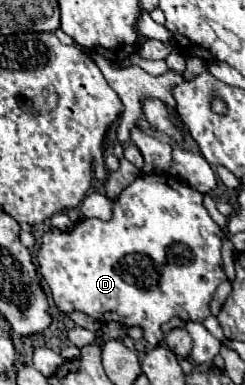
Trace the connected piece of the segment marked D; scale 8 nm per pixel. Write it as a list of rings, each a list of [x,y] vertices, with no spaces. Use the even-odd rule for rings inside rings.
[[[141,175],[137,177],[115,201],[113,201],[113,219],[109,221],[101,221],[101,219],[83,219],[79,221],[71,231],[65,233],[45,233],[41,239],[41,249],[37,253],[37,267],[39,267],[39,275],[45,279],[51,297],[57,305],[57,309],[61,313],[85,313],[97,321],[115,321],[121,323],[125,327],[135,327],[139,325],[143,329],[143,339],[151,345],[159,345],[161,343],[161,325],[167,323],[173,317],[179,317],[183,321],[205,321],[211,311],[209,311],[209,303],[215,295],[215,289],[219,287],[219,283],[225,279],[223,273],[223,263],[221,263],[221,227],[211,219],[211,215],[207,213],[207,209],[203,207],[203,193],[193,191],[189,185],[181,183],[179,179],[171,177],[171,175]]]

